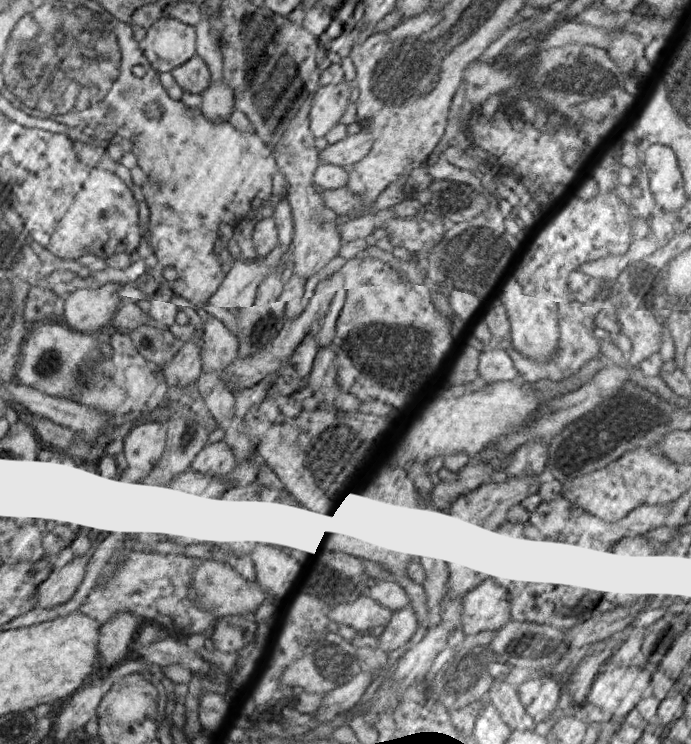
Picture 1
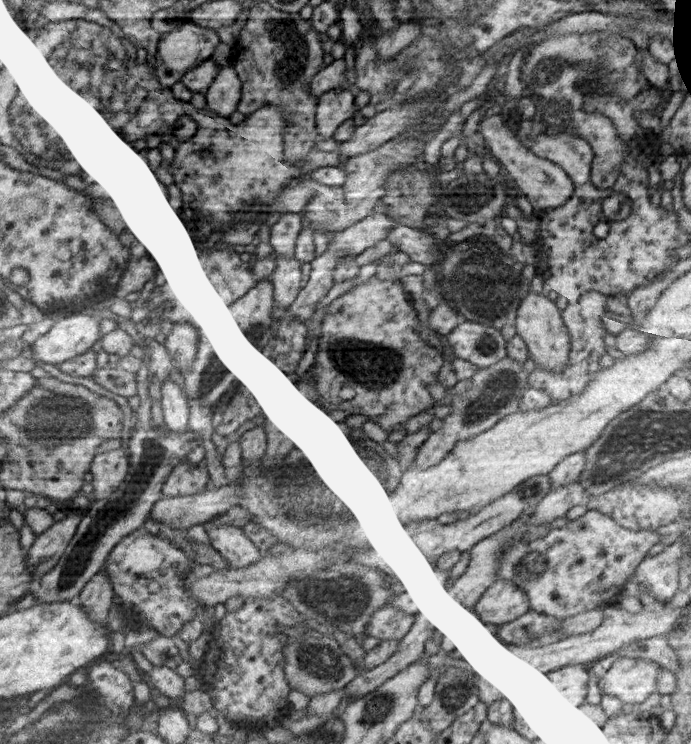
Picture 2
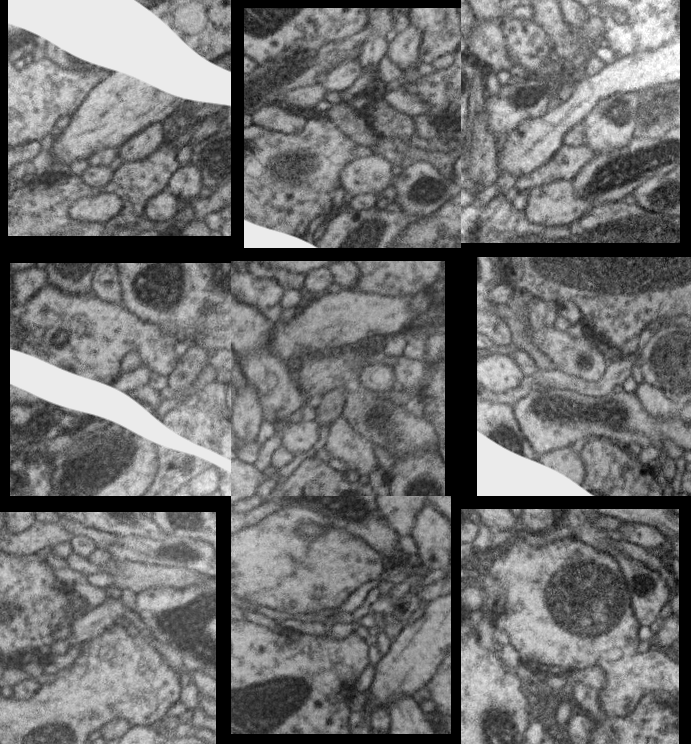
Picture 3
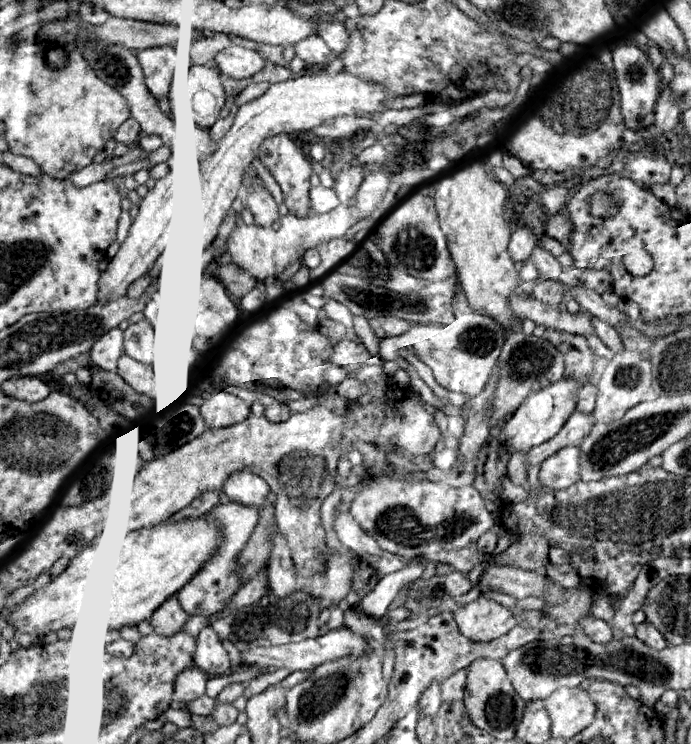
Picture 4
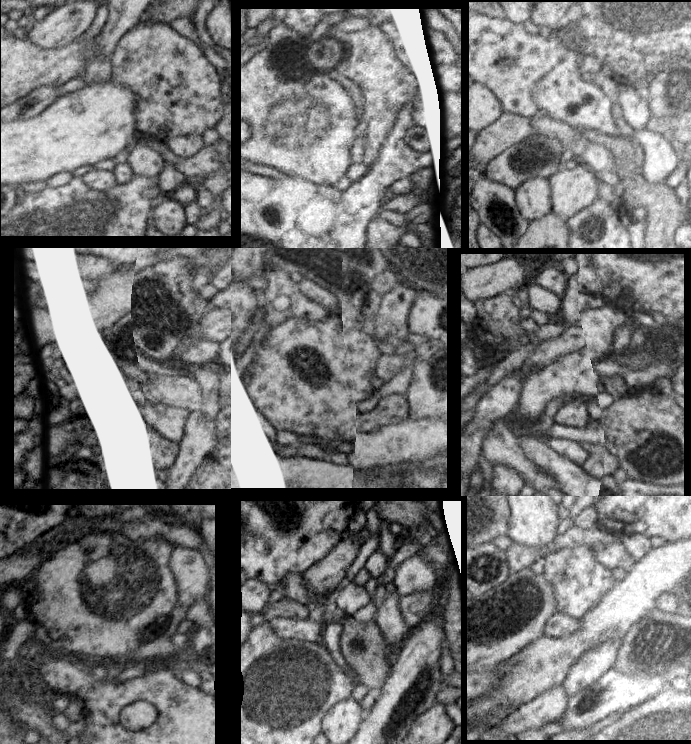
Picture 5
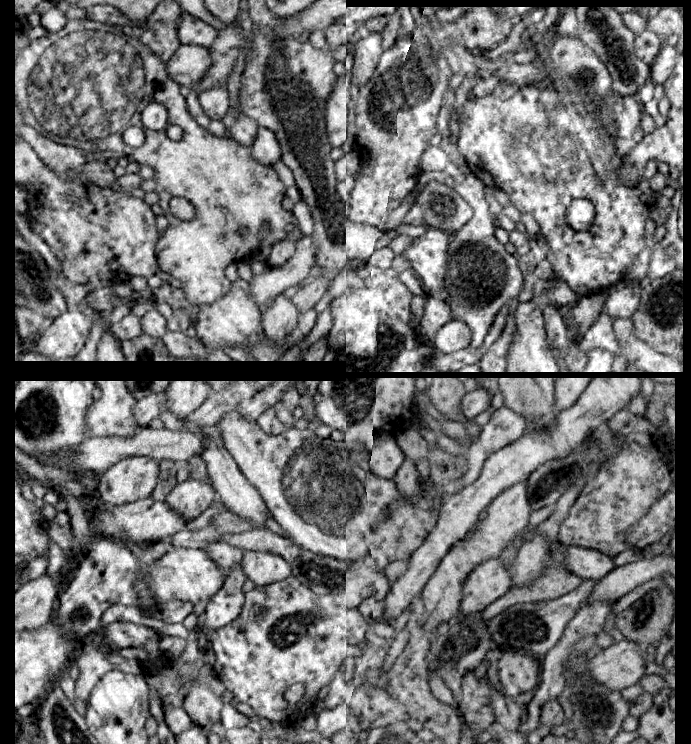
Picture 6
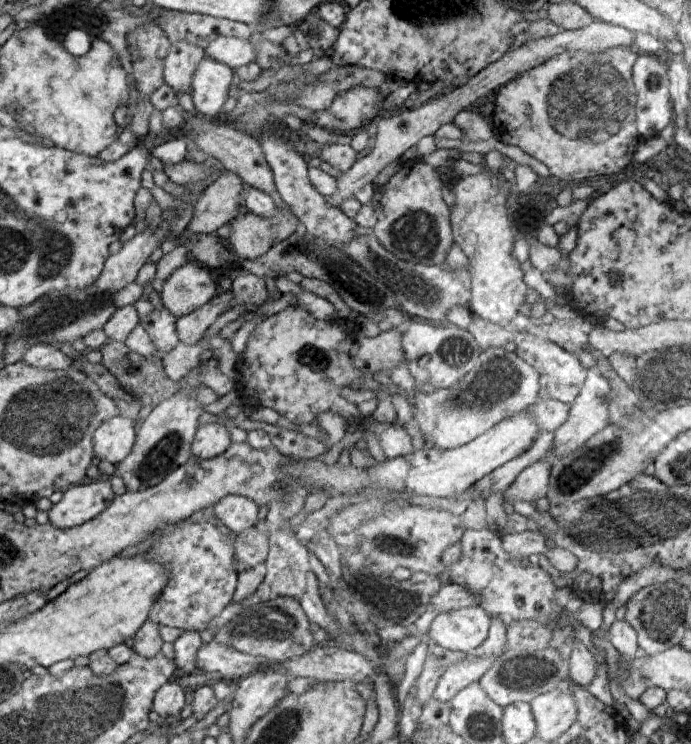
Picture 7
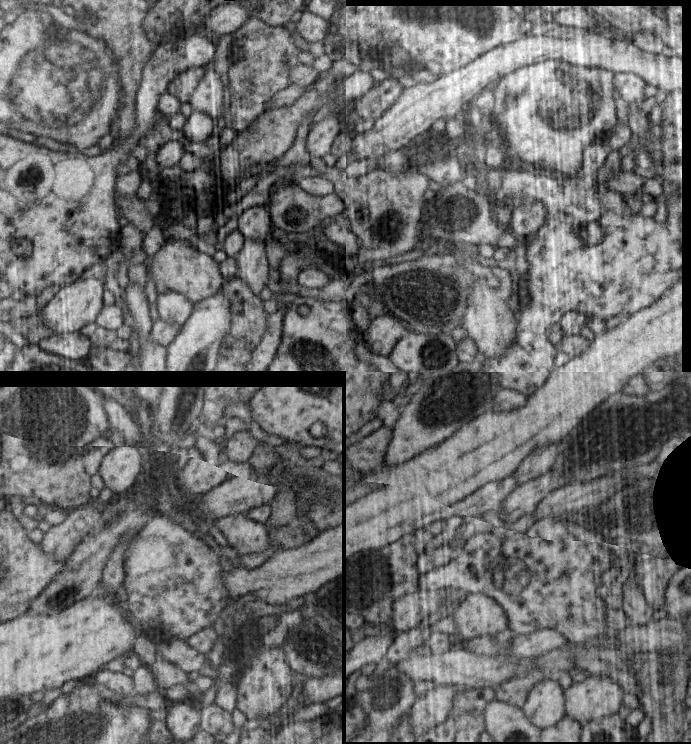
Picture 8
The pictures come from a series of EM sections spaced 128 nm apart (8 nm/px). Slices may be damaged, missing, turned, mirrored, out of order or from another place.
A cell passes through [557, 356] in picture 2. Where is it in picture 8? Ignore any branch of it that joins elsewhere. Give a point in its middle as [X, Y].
[490, 322]

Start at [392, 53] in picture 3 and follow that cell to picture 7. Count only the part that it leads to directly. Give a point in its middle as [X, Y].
[161, 324]

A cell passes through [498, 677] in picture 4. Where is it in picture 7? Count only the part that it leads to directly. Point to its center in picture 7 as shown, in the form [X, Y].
[480, 720]

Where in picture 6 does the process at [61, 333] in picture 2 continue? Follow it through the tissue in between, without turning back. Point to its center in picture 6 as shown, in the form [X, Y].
[68, 335]

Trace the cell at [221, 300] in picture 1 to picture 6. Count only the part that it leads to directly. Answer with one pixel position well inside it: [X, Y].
[265, 289]

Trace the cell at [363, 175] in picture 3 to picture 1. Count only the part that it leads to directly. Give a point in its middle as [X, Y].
[146, 444]

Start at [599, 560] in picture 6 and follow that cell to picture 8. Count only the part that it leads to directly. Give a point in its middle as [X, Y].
[638, 611]

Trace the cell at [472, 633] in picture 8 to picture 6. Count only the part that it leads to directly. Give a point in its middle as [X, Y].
[491, 580]

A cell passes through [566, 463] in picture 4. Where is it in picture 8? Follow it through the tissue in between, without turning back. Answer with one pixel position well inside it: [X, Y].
[490, 498]

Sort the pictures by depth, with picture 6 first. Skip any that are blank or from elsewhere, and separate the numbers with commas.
6, 1, 2, 8, 5, 7, 4, 3

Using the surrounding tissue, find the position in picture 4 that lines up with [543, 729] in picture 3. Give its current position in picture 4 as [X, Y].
[536, 236]

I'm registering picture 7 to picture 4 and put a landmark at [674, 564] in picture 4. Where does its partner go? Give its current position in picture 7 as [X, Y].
[653, 573]

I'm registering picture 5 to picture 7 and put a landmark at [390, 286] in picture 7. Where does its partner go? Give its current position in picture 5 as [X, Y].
[387, 254]

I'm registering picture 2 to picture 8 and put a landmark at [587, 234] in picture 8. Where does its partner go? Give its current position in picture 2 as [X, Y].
[607, 218]

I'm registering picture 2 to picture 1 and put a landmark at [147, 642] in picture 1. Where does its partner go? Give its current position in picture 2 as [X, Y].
[116, 630]

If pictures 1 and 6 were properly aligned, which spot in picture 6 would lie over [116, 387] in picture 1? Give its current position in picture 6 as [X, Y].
[97, 424]

